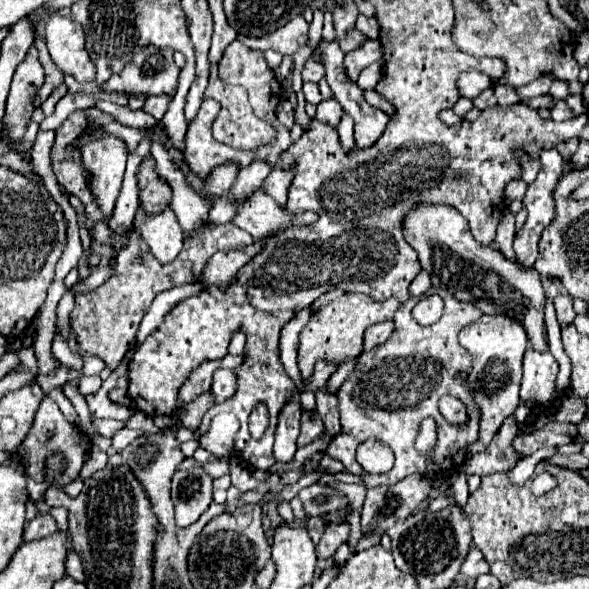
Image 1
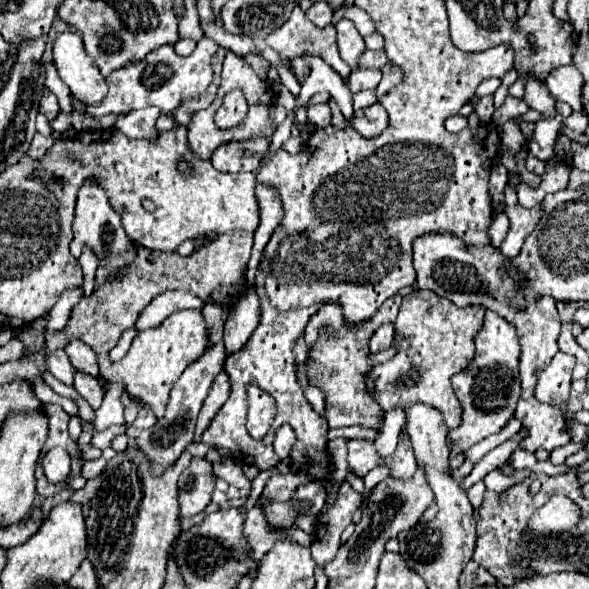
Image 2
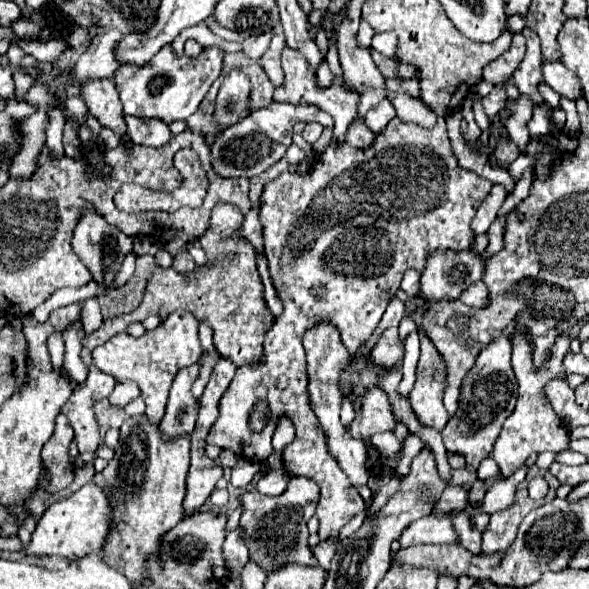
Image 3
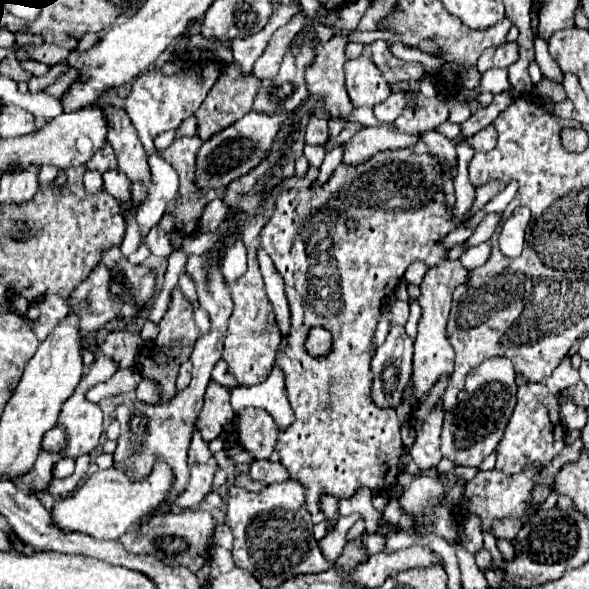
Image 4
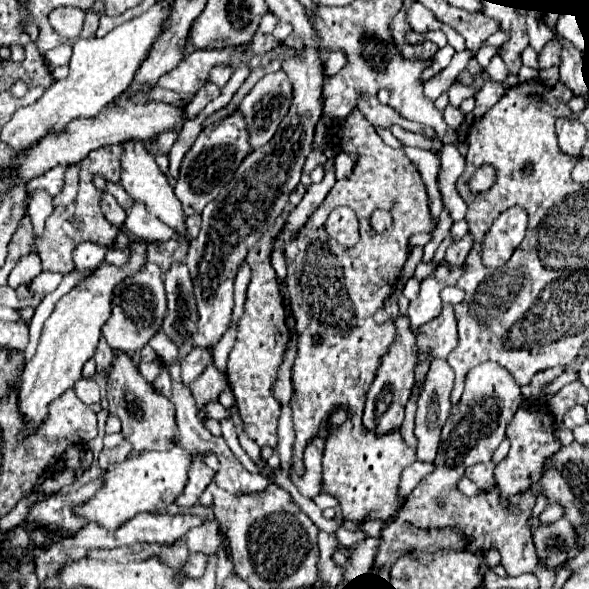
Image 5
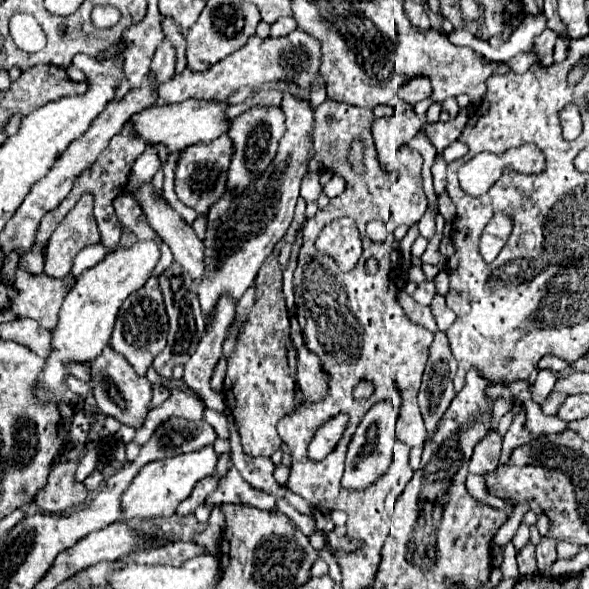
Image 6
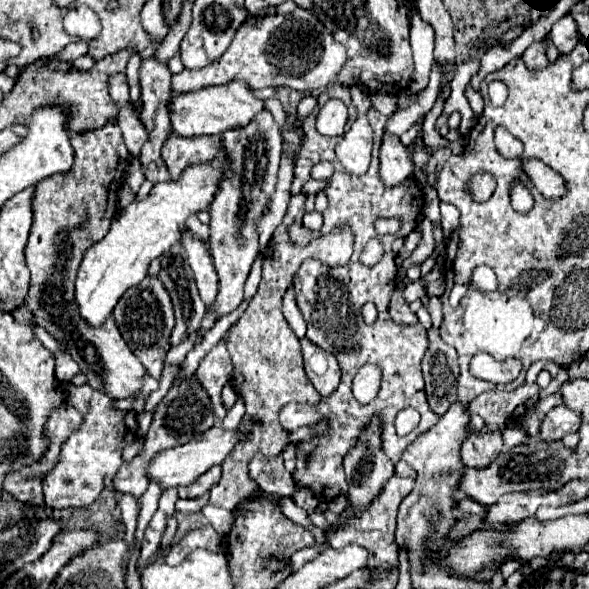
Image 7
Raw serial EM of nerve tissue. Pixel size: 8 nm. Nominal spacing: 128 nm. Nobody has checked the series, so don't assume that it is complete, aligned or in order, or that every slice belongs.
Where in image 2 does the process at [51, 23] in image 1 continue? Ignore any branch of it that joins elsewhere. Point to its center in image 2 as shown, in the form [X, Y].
[81, 74]

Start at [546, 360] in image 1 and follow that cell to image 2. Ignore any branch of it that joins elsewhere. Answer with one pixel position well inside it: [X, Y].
[553, 384]

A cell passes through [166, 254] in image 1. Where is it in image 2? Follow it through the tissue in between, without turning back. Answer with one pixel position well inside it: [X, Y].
[190, 206]

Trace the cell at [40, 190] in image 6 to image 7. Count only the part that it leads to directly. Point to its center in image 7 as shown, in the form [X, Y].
[0, 276]

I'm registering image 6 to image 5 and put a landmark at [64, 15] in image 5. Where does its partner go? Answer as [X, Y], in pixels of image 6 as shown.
[64, 25]

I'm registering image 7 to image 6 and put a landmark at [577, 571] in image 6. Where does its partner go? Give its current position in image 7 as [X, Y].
[577, 581]

